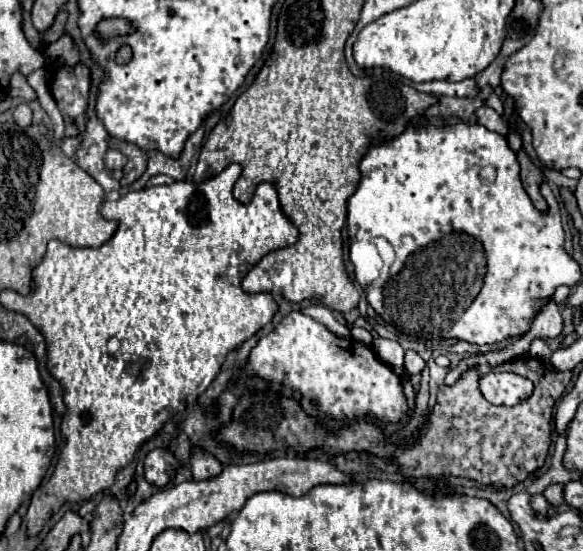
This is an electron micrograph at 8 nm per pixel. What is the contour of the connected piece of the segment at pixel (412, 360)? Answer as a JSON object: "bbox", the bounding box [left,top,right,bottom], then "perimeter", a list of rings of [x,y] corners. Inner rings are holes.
{"bbox":[387,350,425,376],"perimeter":[[[409,350],[407,352],[407,362],[403,364],[403,366],[391,366],[391,364],[387,364],[395,374],[399,374],[399,376],[413,376],[413,374],[419,374],[423,368],[425,368],[425,362],[421,360],[421,356],[417,354],[417,352],[413,352],[413,350]]]}

